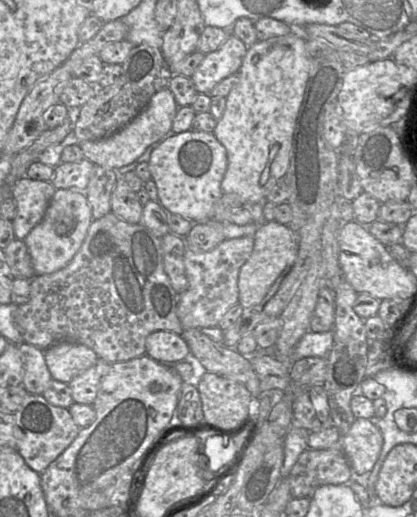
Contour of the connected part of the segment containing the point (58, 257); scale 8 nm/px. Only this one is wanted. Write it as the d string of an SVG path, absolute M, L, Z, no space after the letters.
M56 189L43 219L24 239L36 275L51 274L66 267L80 249L92 220L85 192Z

